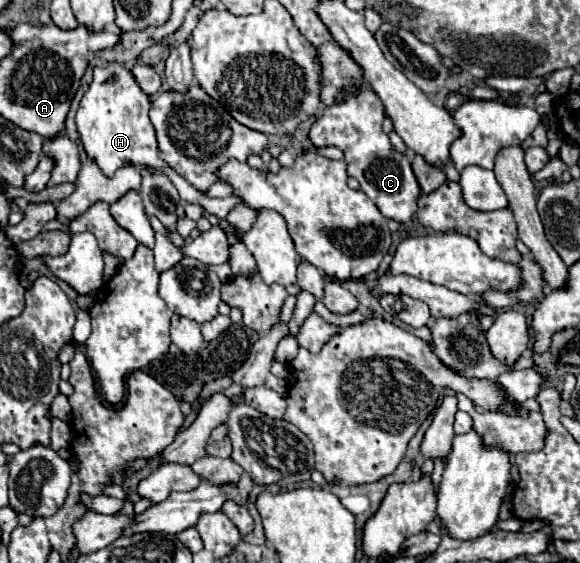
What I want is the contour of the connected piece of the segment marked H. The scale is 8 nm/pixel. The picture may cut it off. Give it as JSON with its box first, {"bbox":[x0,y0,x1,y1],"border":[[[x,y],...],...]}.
{"bbox":[76,62,240,220],"border":[[[106,62],[102,66],[96,66],[94,80],[92,80],[88,92],[84,94],[84,98],[80,102],[80,110],[76,114],[76,126],[78,126],[86,154],[90,158],[94,158],[94,162],[100,166],[100,170],[106,176],[112,176],[118,168],[128,166],[128,164],[160,168],[170,176],[170,180],[178,188],[180,198],[184,202],[198,202],[204,206],[206,212],[210,212],[222,220],[240,202],[240,198],[236,198],[236,196],[206,198],[202,192],[194,190],[188,182],[184,182],[184,178],[180,178],[174,170],[170,170],[170,166],[158,156],[156,132],[148,118],[148,110],[150,110],[148,94],[142,92],[138,82],[134,80],[132,72],[124,64]]]}

